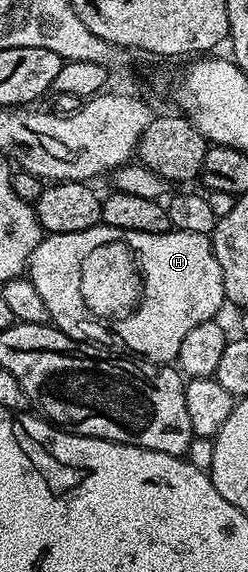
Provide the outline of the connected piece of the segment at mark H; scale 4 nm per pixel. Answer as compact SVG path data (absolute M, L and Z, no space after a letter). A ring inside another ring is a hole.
M97 224L86 228L82 232L70 232L69 234L48 234L41 237L38 248L28 261L26 277L38 288L38 296L46 303L51 325L60 330L66 336L75 338L78 342L92 344L108 344L113 338L116 342L121 342L125 351L139 356L141 359L157 364L172 364L176 362L178 352L182 348L182 340L186 340L186 335L190 328L194 328L199 322L211 322L217 317L220 305L225 305L224 281L222 280L222 268L218 268L218 260L212 251L212 239L207 234L198 232L182 232L181 230L170 229L165 234L151 234L150 232L138 232L137 230L123 230L122 228L110 228L103 224Z

